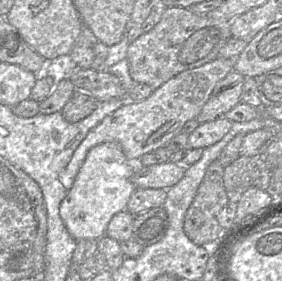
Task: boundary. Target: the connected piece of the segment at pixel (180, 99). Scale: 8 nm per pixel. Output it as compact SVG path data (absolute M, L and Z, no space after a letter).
M216 58L198 68L177 74L153 90L145 100L140 102L126 101L124 105L107 115L96 127L89 131L75 150L68 165L60 173L60 182L69 190L88 151L98 144L117 143L126 158L133 163L138 163L143 155L165 147L174 136L182 132L187 121L196 119L217 83L232 70L234 70L233 59Z

